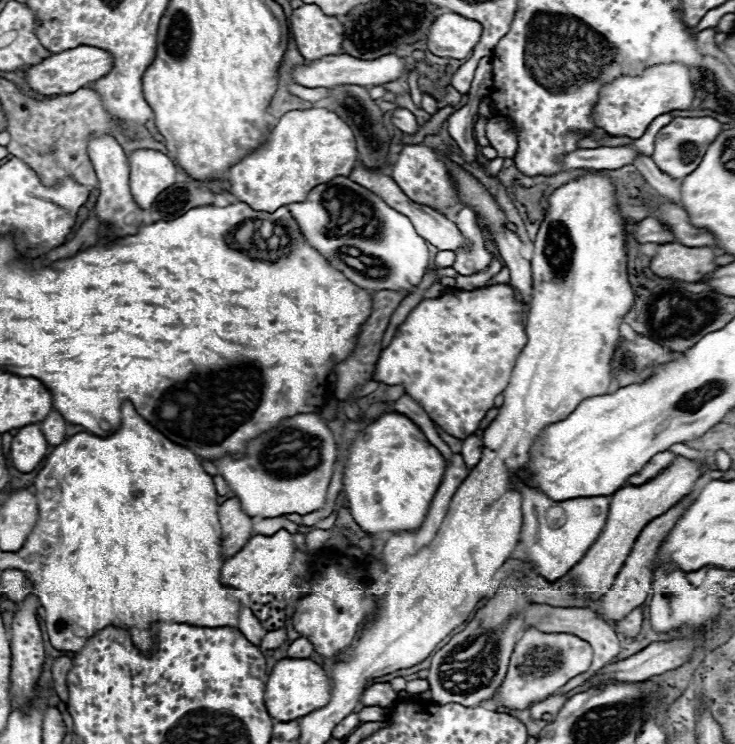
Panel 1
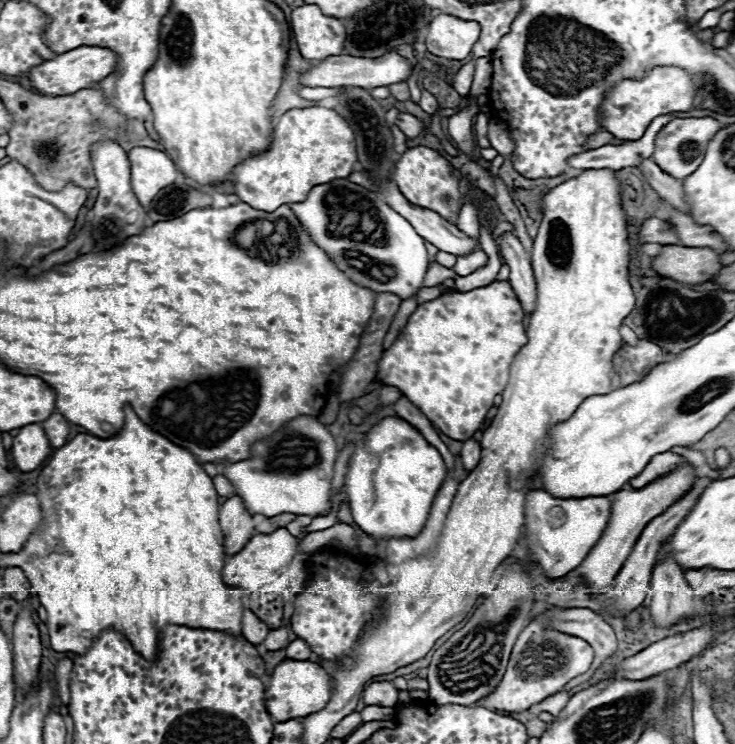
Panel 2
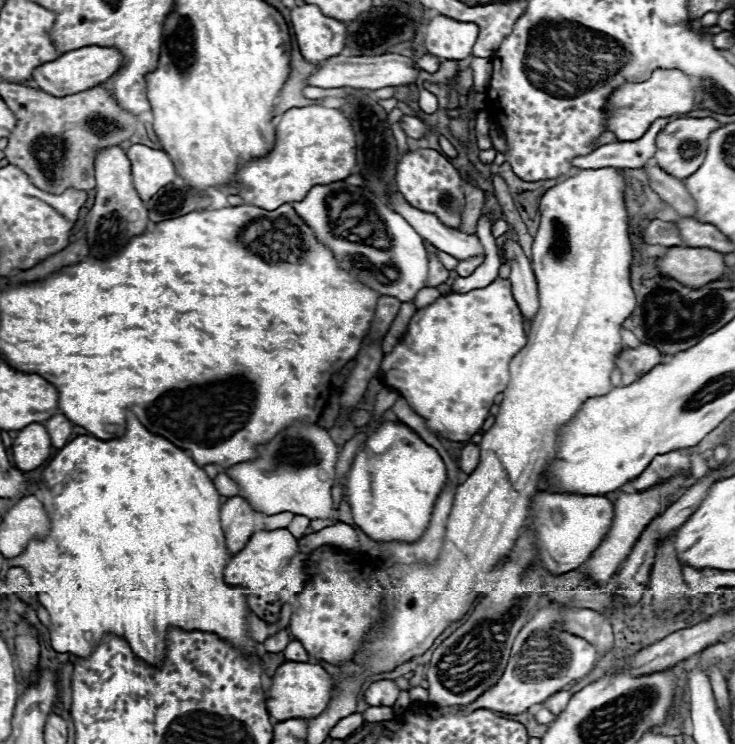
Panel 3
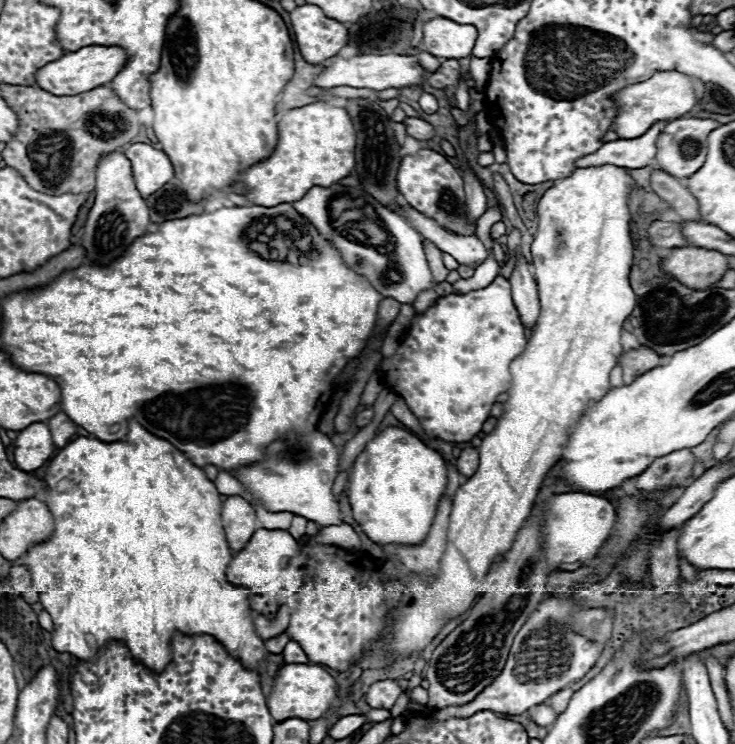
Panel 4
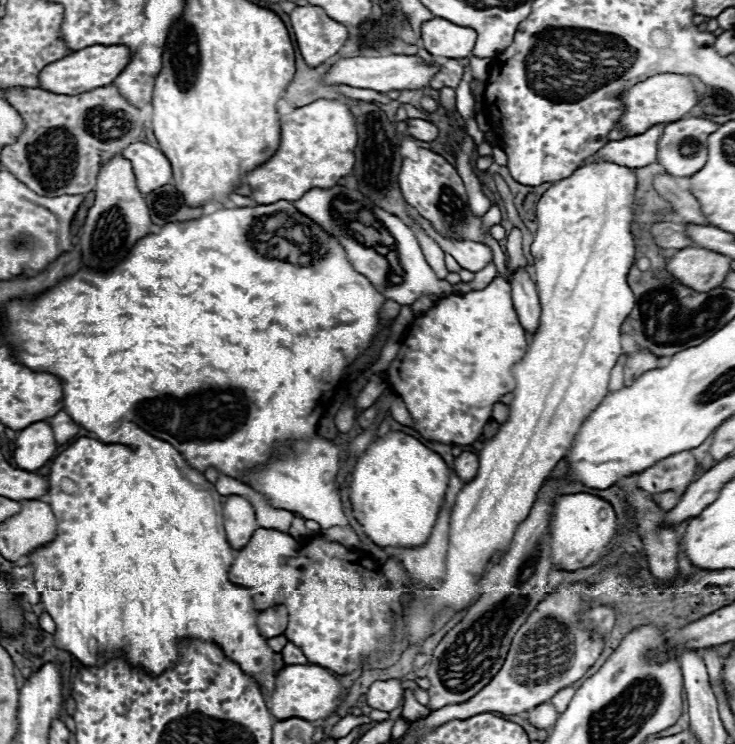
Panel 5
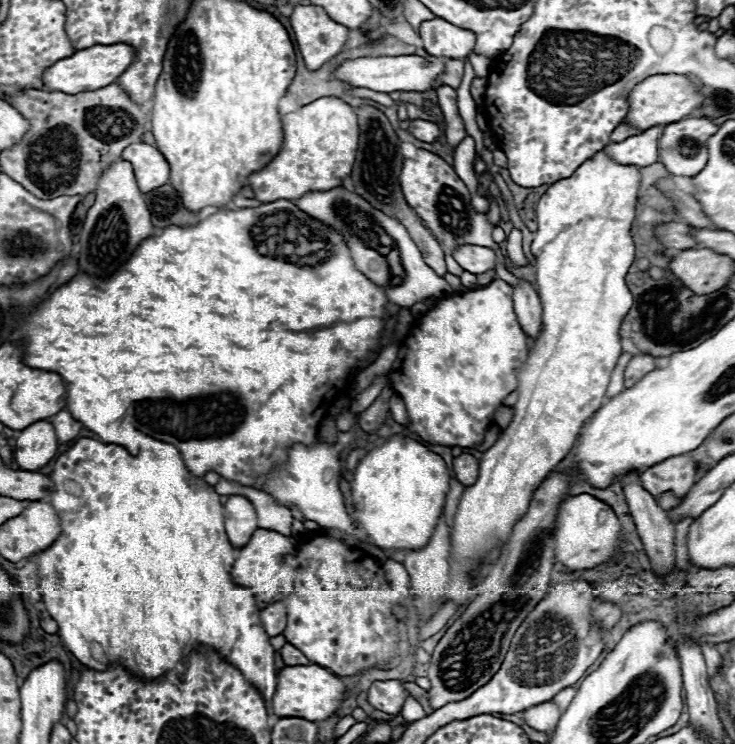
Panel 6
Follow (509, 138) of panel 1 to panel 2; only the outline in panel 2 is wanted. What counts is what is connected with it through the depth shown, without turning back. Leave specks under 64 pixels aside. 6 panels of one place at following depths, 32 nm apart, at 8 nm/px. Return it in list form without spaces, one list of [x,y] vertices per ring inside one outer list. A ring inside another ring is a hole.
[[[490,120],[488,140],[492,148],[496,148],[498,154],[504,158],[508,158],[510,152],[514,152],[514,140],[510,140],[510,132],[506,132],[506,124],[502,124],[500,120]]]

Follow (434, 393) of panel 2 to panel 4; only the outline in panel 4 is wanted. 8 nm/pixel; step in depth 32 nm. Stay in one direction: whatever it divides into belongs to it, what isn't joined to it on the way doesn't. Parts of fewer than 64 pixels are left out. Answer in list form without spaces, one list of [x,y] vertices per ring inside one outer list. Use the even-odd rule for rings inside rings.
[[[498,276],[490,286],[466,294],[450,294],[438,298],[428,310],[412,318],[410,330],[398,350],[384,360],[382,372],[388,386],[406,400],[408,408],[422,422],[428,436],[446,442],[470,442],[480,434],[482,424],[490,416],[496,396],[510,388],[510,362],[526,348],[526,332],[514,300],[510,296],[510,282]]]

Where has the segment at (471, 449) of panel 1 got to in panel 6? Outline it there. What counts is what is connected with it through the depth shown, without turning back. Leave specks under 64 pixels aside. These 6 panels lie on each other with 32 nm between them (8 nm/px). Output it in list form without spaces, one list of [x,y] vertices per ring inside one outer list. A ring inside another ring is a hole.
[[[460,454],[454,458],[454,474],[464,486],[474,484],[478,476],[478,460],[472,454]]]

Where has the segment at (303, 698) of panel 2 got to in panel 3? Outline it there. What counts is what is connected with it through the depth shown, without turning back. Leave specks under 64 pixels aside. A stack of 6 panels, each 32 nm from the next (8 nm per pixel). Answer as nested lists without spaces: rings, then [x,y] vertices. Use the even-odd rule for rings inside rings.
[[[284,662],[276,668],[276,674],[272,676],[272,686],[268,690],[266,706],[270,716],[278,720],[290,720],[290,716],[298,718],[312,718],[318,716],[330,702],[334,690],[332,676],[320,666],[312,662]]]

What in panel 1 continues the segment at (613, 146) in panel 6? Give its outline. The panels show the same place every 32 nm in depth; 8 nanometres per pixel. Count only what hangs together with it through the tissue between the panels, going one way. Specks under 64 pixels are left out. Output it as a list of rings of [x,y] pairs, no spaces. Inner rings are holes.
[[[662,114],[662,116],[658,116],[648,126],[648,130],[644,132],[644,136],[638,138],[638,140],[634,140],[634,144],[630,144],[630,146],[616,146],[616,148],[608,148],[608,146],[600,146],[600,148],[578,148],[574,152],[568,152],[560,162],[568,170],[574,170],[574,168],[616,170],[620,166],[632,164],[632,160],[640,152],[644,152],[646,156],[652,154],[652,150],[654,150],[654,138],[656,138],[658,130],[664,128],[666,124],[670,124],[670,120],[674,120],[674,114]]]

